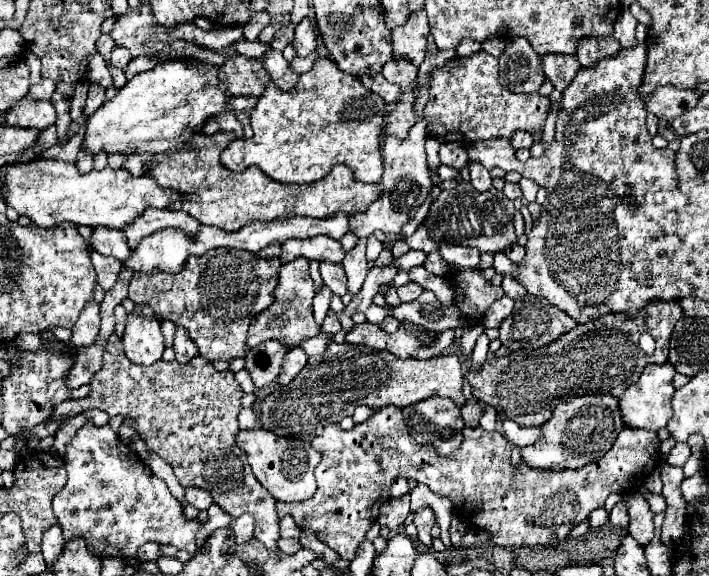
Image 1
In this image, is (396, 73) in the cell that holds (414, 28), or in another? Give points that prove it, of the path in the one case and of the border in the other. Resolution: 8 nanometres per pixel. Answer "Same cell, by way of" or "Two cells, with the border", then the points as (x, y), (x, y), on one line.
Two cells, with the border (392, 59), (394, 59), (396, 62), (399, 62), (401, 59), (405, 59), (407, 63), (412, 63), (418, 69)

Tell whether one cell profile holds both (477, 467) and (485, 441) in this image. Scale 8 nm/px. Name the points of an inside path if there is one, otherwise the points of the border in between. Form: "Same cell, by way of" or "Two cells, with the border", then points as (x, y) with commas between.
Same cell, by way of (479, 460)

